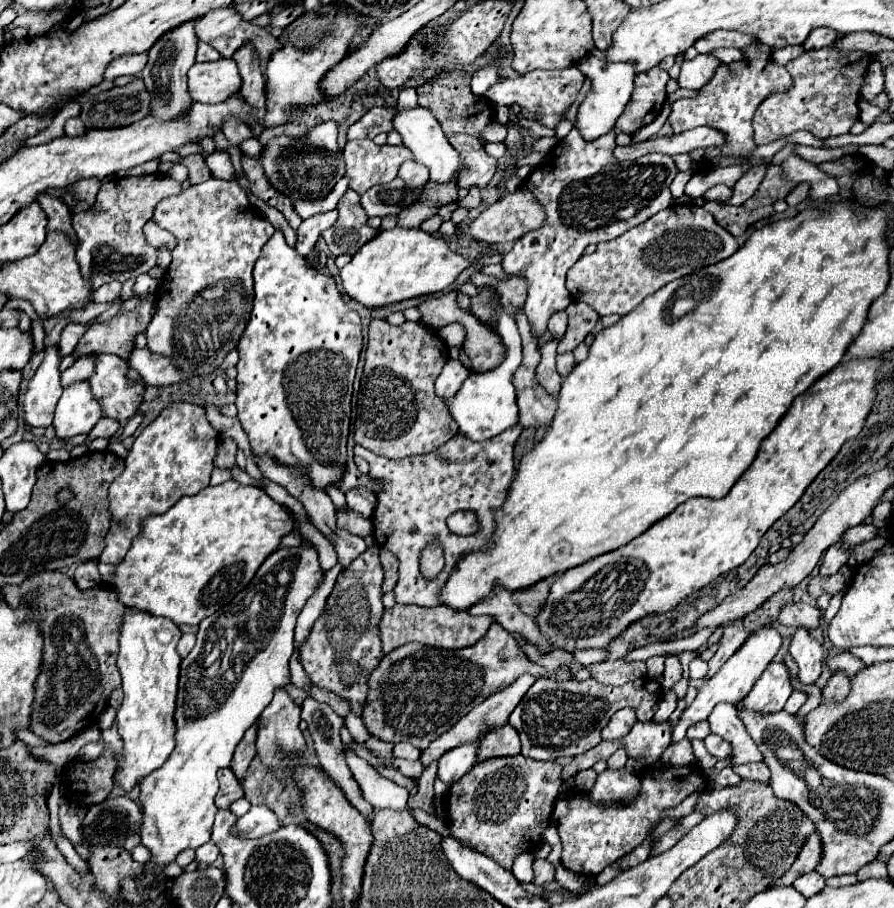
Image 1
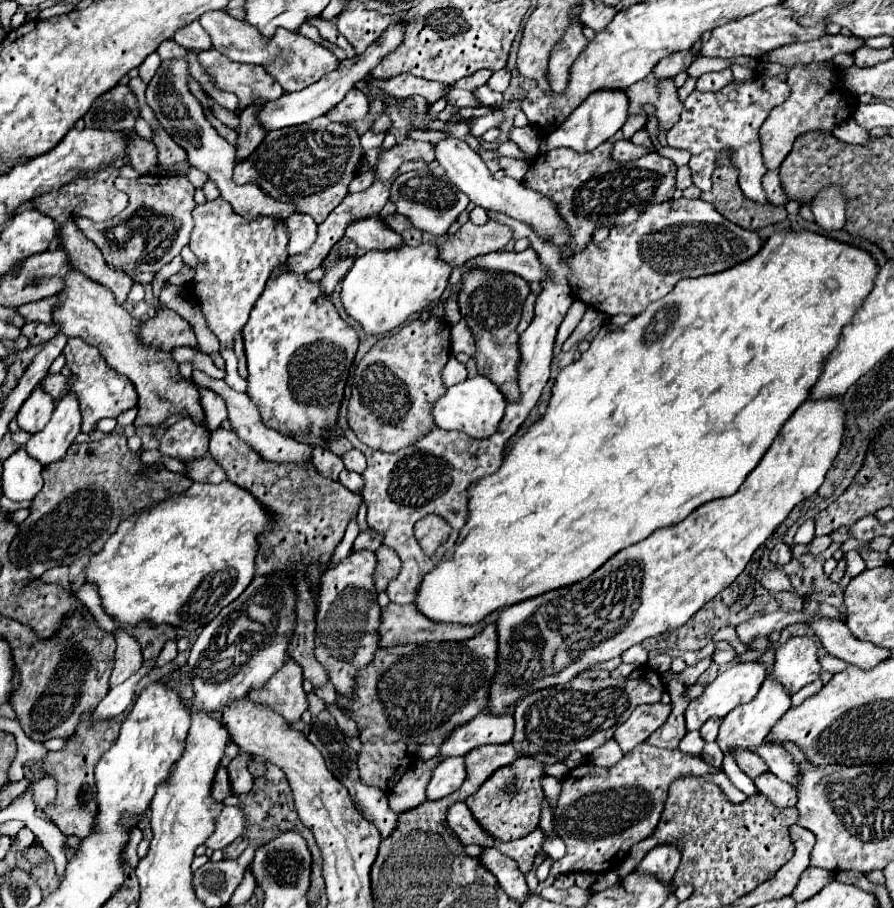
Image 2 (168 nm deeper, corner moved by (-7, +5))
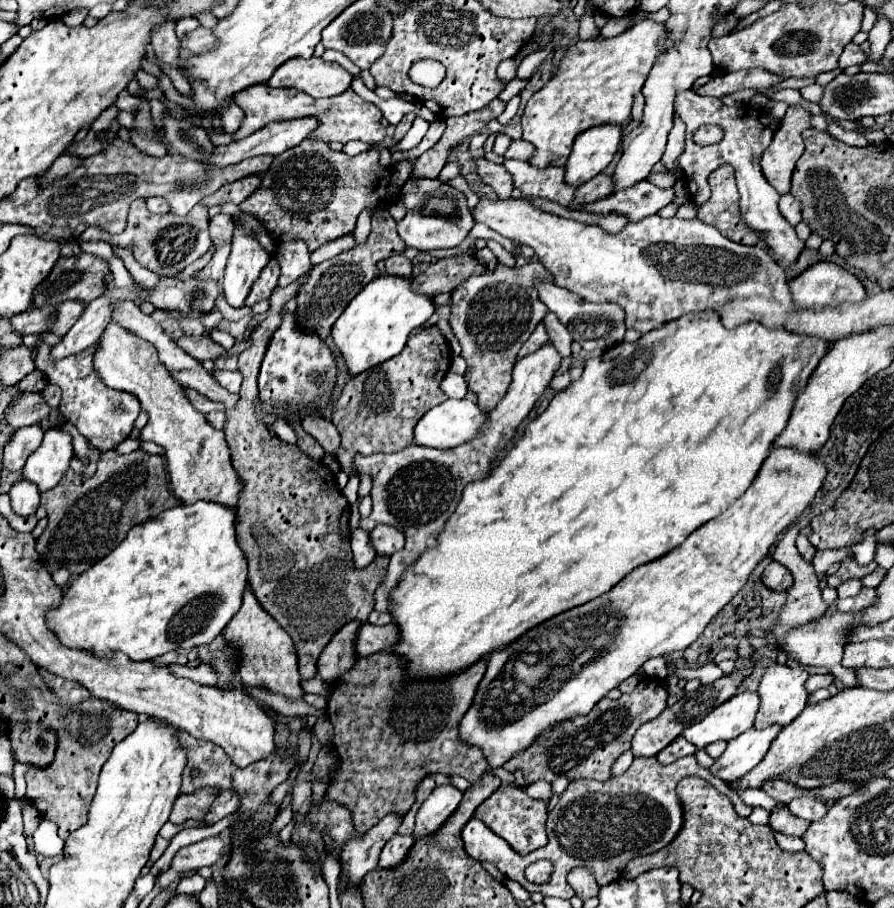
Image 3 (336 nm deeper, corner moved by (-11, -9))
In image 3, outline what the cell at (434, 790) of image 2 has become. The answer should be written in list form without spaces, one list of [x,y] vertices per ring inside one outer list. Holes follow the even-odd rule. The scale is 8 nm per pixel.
[[[452,784],[436,788],[416,814],[416,828],[412,832],[414,840],[426,838],[438,832],[440,826],[454,814],[460,800],[462,800],[462,792]]]

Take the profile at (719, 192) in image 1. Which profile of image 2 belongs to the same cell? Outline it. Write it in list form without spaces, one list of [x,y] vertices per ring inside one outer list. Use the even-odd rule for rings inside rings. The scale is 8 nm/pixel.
[[[756,76],[750,80],[732,80],[718,92],[692,92],[684,100],[684,110],[680,120],[668,130],[668,146],[686,148],[692,158],[688,162],[692,170],[692,180],[702,192],[710,192],[712,188],[712,172],[718,166],[718,154],[722,150],[730,152],[732,164],[738,168],[738,184],[746,198],[756,202],[768,202],[766,194],[760,186],[760,178],[766,174],[766,166],[762,160],[762,146],[758,130],[770,110],[782,104],[790,96],[790,86],[786,80],[778,76]]]

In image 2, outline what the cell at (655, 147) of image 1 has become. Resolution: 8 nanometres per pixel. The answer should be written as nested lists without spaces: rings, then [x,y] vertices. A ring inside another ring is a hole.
[[[618,140],[614,144],[614,150],[612,150],[612,158],[620,160],[620,162],[630,162],[630,160],[636,160],[636,158],[640,158],[644,154],[648,154],[646,146],[636,146],[630,140]]]

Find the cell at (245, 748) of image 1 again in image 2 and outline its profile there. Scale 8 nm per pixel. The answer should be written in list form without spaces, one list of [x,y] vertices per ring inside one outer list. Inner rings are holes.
[[[240,752],[228,766],[228,774],[230,774],[230,782],[232,782],[232,790],[234,796],[240,796],[244,792],[250,792],[254,786],[254,776],[248,770],[248,760],[252,756],[246,752]]]

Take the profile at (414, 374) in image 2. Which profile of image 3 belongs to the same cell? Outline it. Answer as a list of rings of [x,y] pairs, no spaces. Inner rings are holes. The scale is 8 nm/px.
[[[428,326],[408,338],[404,350],[384,364],[362,372],[346,382],[340,398],[332,408],[332,422],[342,442],[336,460],[346,474],[356,472],[354,456],[370,456],[376,452],[398,452],[412,444],[412,428],[424,412],[446,400],[440,382],[450,366],[450,346],[436,326]]]

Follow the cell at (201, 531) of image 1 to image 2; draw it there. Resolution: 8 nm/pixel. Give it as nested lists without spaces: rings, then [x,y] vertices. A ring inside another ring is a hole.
[[[194,482],[186,492],[156,504],[152,510],[134,514],[128,522],[122,522],[110,536],[100,554],[92,556],[86,580],[98,586],[102,608],[106,614],[120,622],[134,624],[136,620],[152,620],[154,624],[170,624],[174,628],[196,630],[206,626],[216,614],[234,602],[256,572],[258,538],[270,532],[280,518],[272,514],[254,494],[232,484],[200,484]]]

